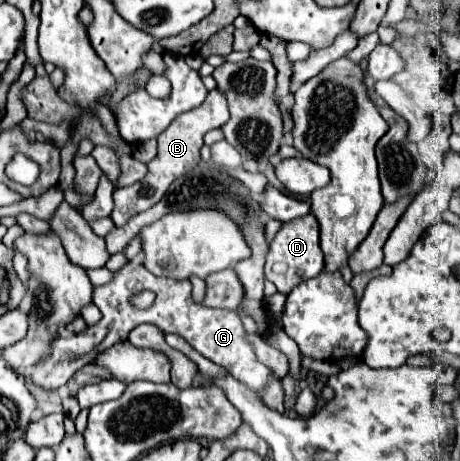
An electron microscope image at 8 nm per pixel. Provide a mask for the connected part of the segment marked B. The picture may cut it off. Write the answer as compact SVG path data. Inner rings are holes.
M213 89L197 109L177 115L177 119L157 137L157 155L155 155L153 161L147 163L147 169L149 169L147 175L141 181L137 181L129 187L117 189L113 193L115 207L113 207L113 213L111 213L111 221L115 225L125 225L133 215L153 207L165 195L165 191L169 189L169 185L175 179L179 179L181 175L185 175L187 171L191 171L199 163L199 149L203 147L203 135L211 129L221 127L227 121L229 121L227 101L217 89Z

